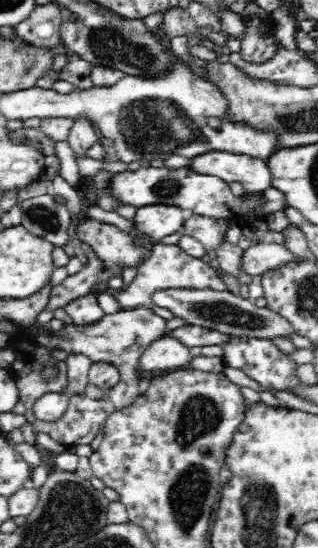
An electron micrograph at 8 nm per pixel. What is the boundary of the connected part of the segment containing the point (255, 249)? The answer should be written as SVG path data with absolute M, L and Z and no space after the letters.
M263 240L260 244L250 245L244 251L243 272L251 276L261 275L288 264L290 260L294 260L294 253L283 244Z

